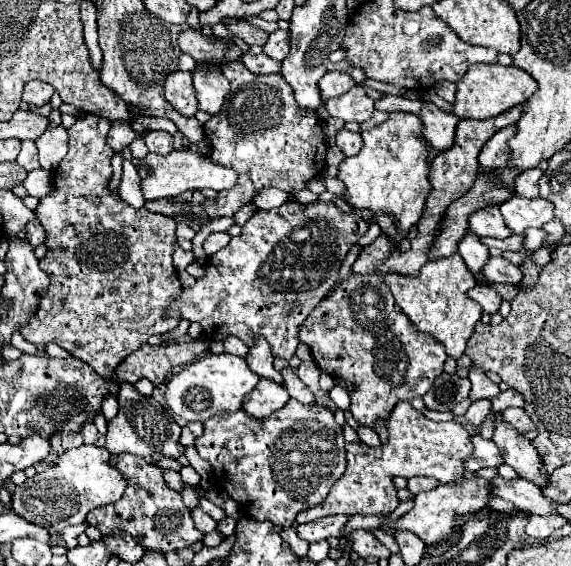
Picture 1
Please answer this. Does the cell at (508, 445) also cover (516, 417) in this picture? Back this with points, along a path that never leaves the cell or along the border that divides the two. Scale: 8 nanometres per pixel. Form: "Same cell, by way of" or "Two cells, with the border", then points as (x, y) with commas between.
Two cells, with the border (500, 418), (505, 425), (510, 425), (511, 429), (515, 429), (517, 433), (532, 441)

